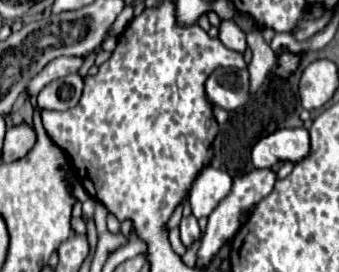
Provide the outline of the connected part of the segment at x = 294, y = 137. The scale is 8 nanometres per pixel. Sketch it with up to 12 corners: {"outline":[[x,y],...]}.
{"outline":[[277,130],[253,146],[253,166],[301,162],[309,131]]}

